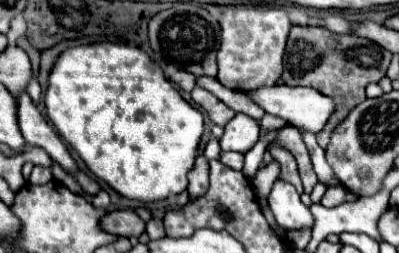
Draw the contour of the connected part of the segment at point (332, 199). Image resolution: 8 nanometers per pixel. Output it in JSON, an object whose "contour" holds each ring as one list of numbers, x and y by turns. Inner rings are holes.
{"contour":[[336,187,336,189,328,189,324,199,322,199,322,205,324,207,336,207,336,205,342,205,346,201,356,201,358,195,352,195,346,187]]}

